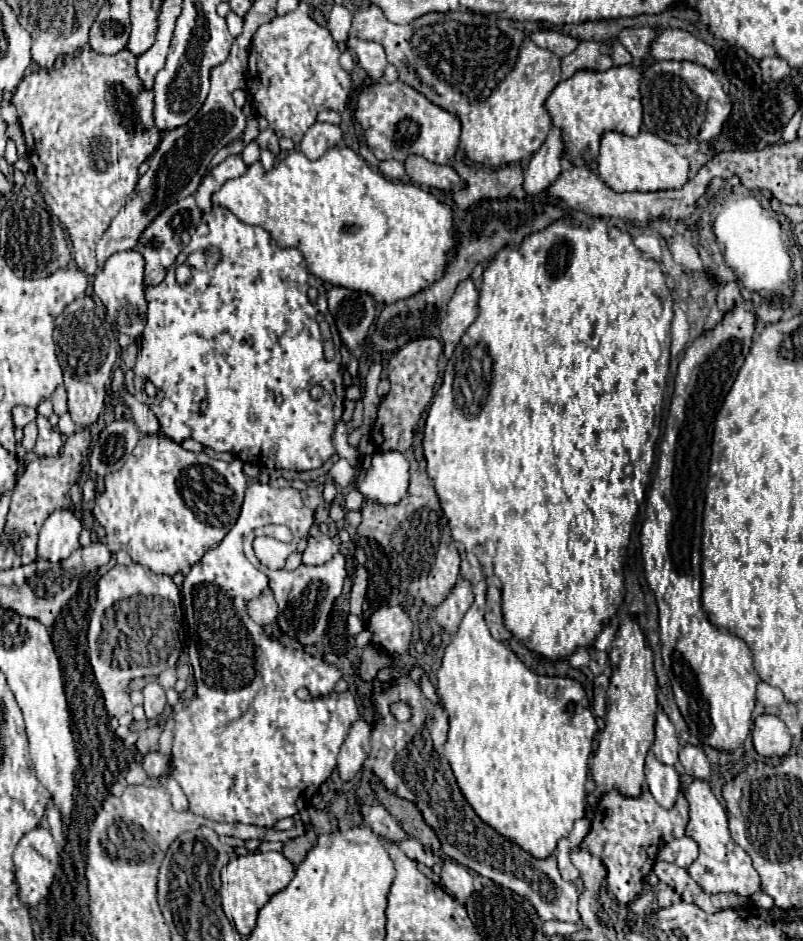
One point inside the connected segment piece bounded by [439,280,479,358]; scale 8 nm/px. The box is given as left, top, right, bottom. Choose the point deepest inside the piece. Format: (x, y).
(463, 308)

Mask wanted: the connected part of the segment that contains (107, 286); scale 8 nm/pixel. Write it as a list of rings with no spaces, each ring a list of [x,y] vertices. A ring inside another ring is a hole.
[[[125,250],[117,252],[111,258],[107,258],[105,266],[97,270],[95,274],[95,296],[107,306],[107,316],[117,324],[117,330],[121,334],[127,334],[129,338],[137,340],[141,338],[141,332],[147,324],[147,302],[143,294],[143,266],[145,260],[137,250]]]

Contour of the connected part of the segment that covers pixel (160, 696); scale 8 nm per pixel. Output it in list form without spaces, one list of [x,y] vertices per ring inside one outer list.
[[[151,682],[143,688],[143,696],[145,696],[145,716],[149,720],[157,718],[163,714],[165,706],[167,706],[167,700],[165,700],[165,690],[157,684],[157,682]]]

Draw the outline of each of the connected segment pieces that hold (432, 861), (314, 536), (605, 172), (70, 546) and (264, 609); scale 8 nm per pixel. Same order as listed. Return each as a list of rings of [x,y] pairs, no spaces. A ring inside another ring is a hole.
[[[407,838],[407,840],[401,840],[401,842],[395,842],[411,860],[423,863],[426,866],[432,868],[436,863],[439,863],[440,858],[435,856],[430,851],[425,851],[423,846],[413,840],[413,838]]]
[[[319,526],[309,528],[307,532],[307,548],[303,552],[303,562],[305,564],[323,564],[333,558],[333,554],[339,550],[335,540]]]
[[[643,130],[631,138],[619,132],[607,132],[601,138],[601,152],[597,156],[599,176],[615,192],[657,192],[683,188],[689,180],[689,160],[681,156],[673,144]]]
[[[55,510],[39,532],[37,554],[49,562],[61,562],[79,548],[79,534],[83,530],[81,520],[67,510]]]
[[[265,588],[261,592],[261,596],[249,600],[247,612],[249,612],[251,620],[257,622],[259,626],[273,624],[277,620],[277,604],[275,604],[275,598],[273,598],[273,592],[269,588]]]

